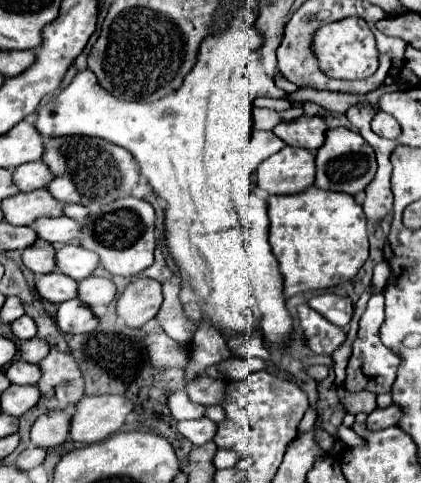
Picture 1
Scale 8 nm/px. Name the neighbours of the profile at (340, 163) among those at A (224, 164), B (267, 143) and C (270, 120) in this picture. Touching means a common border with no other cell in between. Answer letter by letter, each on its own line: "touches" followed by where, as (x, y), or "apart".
A: apart
B: apart
C: apart

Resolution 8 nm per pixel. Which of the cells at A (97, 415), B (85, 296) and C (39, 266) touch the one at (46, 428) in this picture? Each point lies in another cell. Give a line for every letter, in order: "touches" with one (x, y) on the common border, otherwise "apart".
A: touches (69, 425)
B: apart
C: apart

